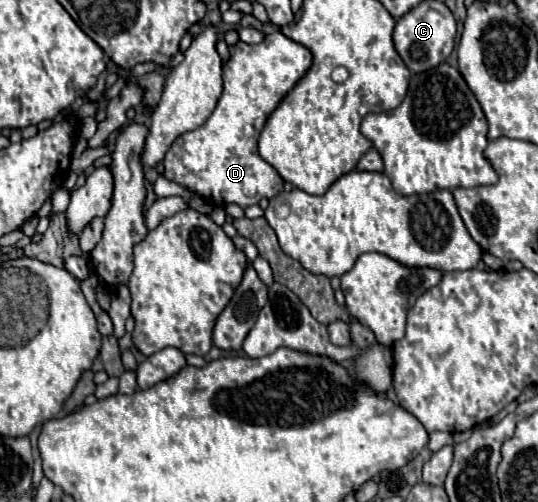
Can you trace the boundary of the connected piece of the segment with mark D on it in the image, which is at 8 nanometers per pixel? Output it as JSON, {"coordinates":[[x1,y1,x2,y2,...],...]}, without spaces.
{"coordinates":[[273,32,261,44,237,42,229,48,231,60,223,64,223,94,217,108,203,126,181,134,163,158,163,176,189,192,205,198,213,206,239,204,247,208,259,204,261,198,273,198,283,192,283,178,257,152,257,142,265,122,279,102,293,90,293,86,311,68,311,52]]}

